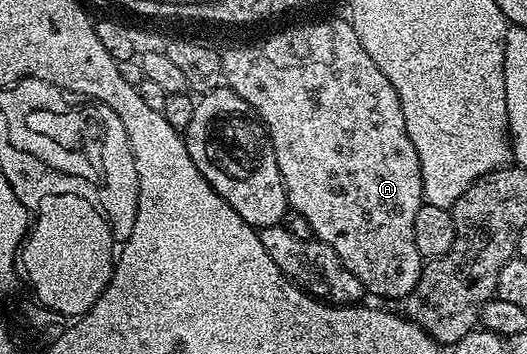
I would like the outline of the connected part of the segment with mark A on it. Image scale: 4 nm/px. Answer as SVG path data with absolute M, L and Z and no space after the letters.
M350 20L315 21L312 25L295 25L287 33L287 41L279 37L276 41L267 41L264 45L239 45L228 53L222 54L223 80L226 88L232 89L249 107L255 111L255 116L267 126L267 134L271 140L273 151L277 155L277 167L281 171L283 186L287 192L287 204L292 210L305 215L314 240L324 241L333 251L337 251L337 259L345 263L357 279L361 279L364 290L375 297L388 297L395 301L405 299L417 287L417 279L421 275L425 258L417 251L415 238L415 220L417 211L424 205L423 184L421 183L421 163L417 159L417 149L409 139L409 131L405 131L405 115L401 111L401 99L385 79L381 67L369 59L369 51L361 47L361 39L357 39L357 31L353 31Z

